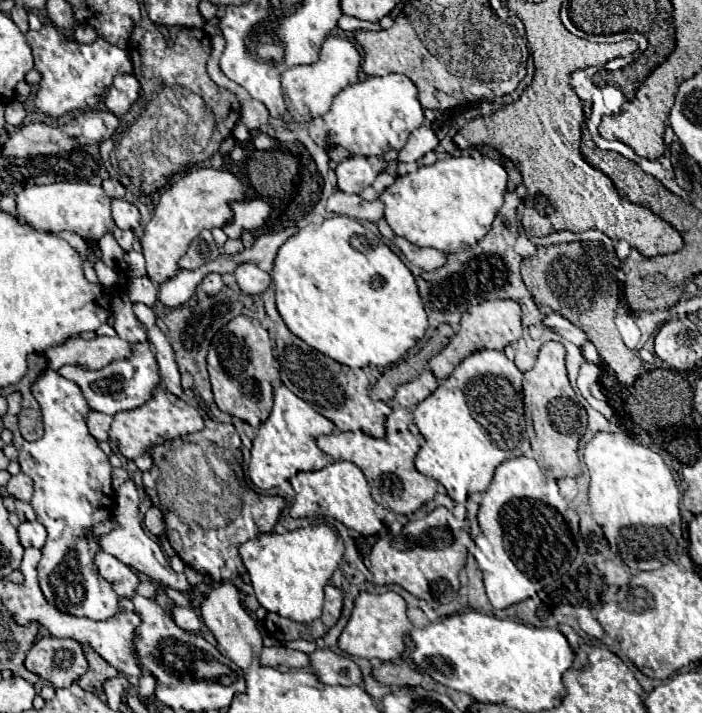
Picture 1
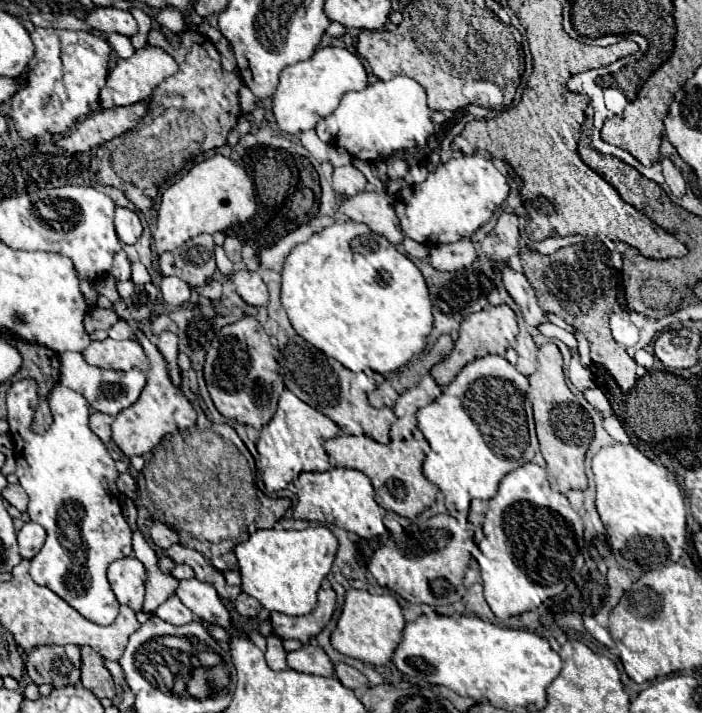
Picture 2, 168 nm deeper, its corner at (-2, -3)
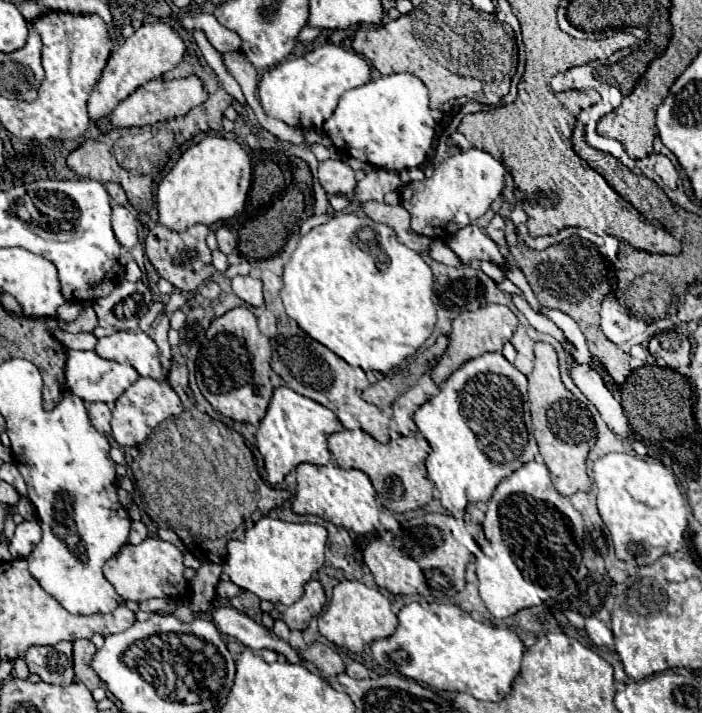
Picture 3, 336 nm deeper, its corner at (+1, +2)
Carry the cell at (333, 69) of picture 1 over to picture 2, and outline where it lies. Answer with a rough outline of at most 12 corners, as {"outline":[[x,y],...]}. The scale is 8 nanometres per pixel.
{"outline":[[319,47],[281,71],[273,115],[289,135],[315,129],[347,91],[361,59]]}

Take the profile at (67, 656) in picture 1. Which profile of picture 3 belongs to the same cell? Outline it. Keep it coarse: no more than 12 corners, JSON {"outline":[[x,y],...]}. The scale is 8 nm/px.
{"outline":[[72,642],[32,646],[26,652],[30,672],[42,682],[68,686]]}

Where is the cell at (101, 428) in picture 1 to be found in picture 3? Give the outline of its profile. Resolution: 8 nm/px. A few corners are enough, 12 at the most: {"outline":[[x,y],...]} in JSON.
{"outline":[[104,402],[88,404],[88,416],[98,432],[110,436],[112,414]]}

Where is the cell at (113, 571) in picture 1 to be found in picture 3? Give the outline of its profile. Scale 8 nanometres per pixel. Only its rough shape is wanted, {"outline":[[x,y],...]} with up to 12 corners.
{"outline":[[124,544],[104,576],[124,600],[188,602],[182,552]]}

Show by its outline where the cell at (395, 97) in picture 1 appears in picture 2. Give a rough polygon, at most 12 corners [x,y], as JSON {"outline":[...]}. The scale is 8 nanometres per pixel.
{"outline":[[411,77],[345,93],[317,124],[326,143],[383,161],[433,131]]}

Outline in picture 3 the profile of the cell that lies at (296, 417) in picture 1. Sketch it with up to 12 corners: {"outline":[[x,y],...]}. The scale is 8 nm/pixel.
{"outline":[[274,390],[256,434],[268,482],[328,464],[342,430],[326,406]]}

